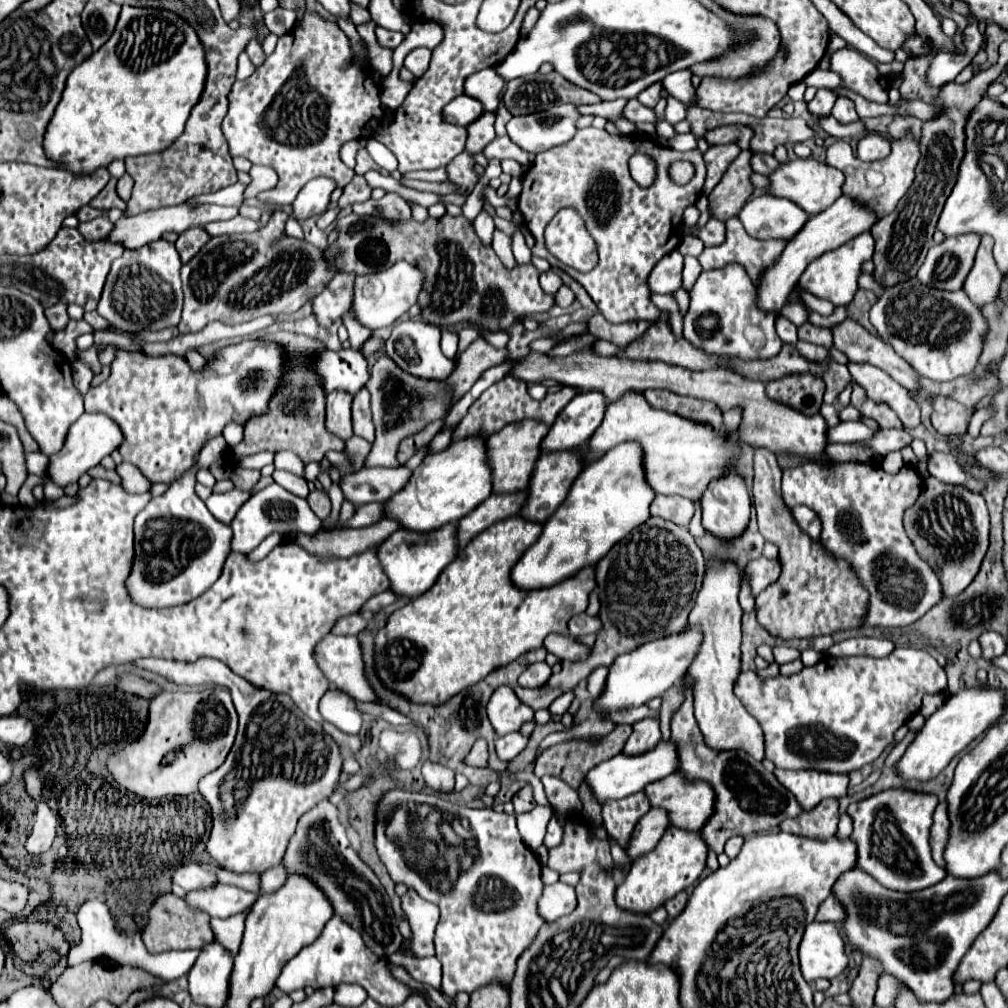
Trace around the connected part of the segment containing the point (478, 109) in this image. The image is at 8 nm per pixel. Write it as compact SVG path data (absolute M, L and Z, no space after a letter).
M459 95L457 99L453 99L445 109L443 109L443 117L449 123L457 123L457 125L471 125L475 119L479 119L479 115L483 113L483 105L477 99L471 99L469 95Z

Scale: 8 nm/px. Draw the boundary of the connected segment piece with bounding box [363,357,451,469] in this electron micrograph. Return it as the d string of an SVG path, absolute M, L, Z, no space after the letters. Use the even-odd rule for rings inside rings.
M381 357L373 369L367 383L367 389L371 393L371 411L373 411L373 423L377 429L377 437L371 445L371 451L363 463L363 467L397 467L397 449L399 443L421 431L427 423L445 417L445 411L451 403L451 393L447 389L445 381L423 381L417 377L411 377L403 369L399 369L389 357Z

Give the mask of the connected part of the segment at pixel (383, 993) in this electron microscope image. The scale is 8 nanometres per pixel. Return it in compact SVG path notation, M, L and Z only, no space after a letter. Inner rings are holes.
M331 917L327 921L327 925L323 927L323 933L307 947L303 947L291 961L287 961L287 965L283 967L275 987L279 987L283 993L291 993L303 987L337 987L339 983L357 983L361 985L371 999L375 999L377 1003L385 1005L385 1007L395 1007L399 1003L403 1003L403 999L407 999L407 995L423 995L425 999L429 999L425 993L419 993L415 989L411 989L409 985L401 983L399 979L395 979L387 967L385 959L379 959L361 939L359 931L355 931L347 921L343 921L341 917Z

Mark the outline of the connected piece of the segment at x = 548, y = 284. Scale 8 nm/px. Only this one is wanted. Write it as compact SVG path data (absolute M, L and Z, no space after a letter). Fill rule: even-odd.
M553 271L541 273L541 287L543 287L549 295L555 295L555 293L559 291L561 285L563 285L563 281L561 281Z

